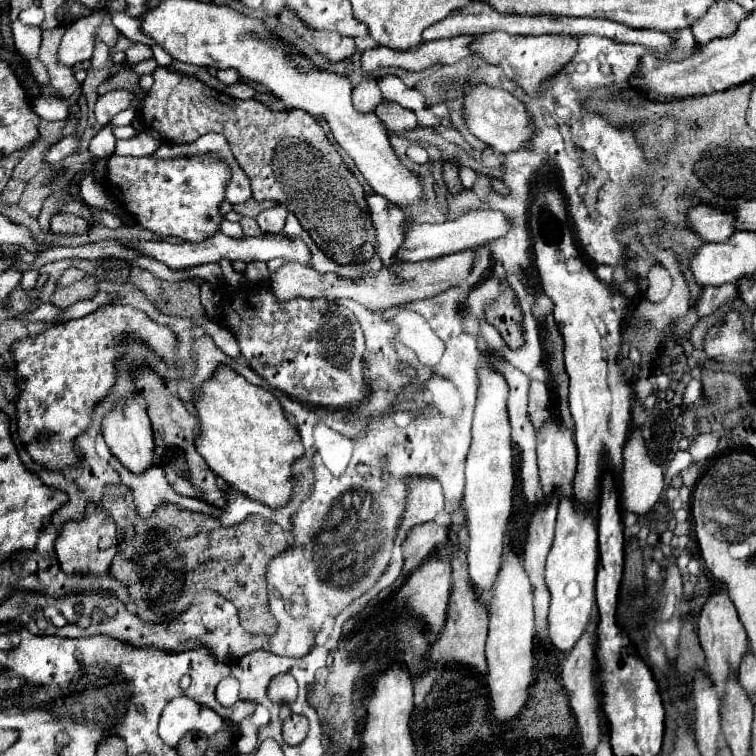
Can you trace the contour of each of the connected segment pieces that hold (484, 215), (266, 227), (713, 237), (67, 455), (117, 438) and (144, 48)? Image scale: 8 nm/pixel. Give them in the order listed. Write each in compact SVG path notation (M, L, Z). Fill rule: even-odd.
M492 209L470 211L470 213L460 215L456 221L446 221L442 225L414 223L408 229L408 243L404 243L404 251L400 251L400 255L404 255L404 261L422 261L422 259L436 259L436 257L452 255L466 249L476 249L484 245L486 241L504 237L510 231L510 227L512 227L512 221L502 211L492 211Z
M274 205L270 209L264 209L262 213L258 213L256 223L260 225L260 229L266 235L278 235L284 229L284 221L286 221L288 209L284 205Z
M694 205L686 213L686 225L694 231L702 241L724 241L734 233L730 213L716 211L716 207Z
M102 305L82 319L52 323L42 333L12 343L16 387L20 391L16 399L18 437L32 461L50 471L78 467L84 461L74 441L90 427L94 407L116 385L116 363L128 349L128 337L170 365L178 361L174 331L130 305ZM42 429L50 431L46 445L36 439Z
M126 401L126 405L116 405L112 413L108 413L102 421L102 435L112 455L134 475L146 473L154 465L154 431L148 419L146 409L142 409L136 401Z
M134 43L128 51L126 51L126 63L128 65L138 65L140 61L146 61L146 59L152 59L152 49L148 45L142 45L142 43Z

